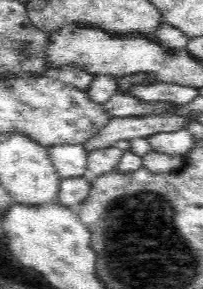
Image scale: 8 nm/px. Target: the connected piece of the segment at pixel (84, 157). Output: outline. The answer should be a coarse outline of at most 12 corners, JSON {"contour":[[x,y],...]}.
{"contour":[[82,145],[48,149],[62,180],[90,177]]}

